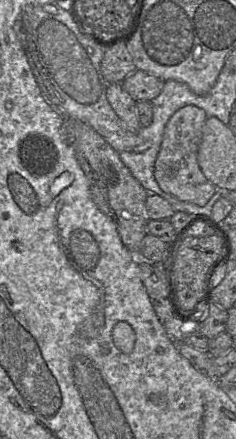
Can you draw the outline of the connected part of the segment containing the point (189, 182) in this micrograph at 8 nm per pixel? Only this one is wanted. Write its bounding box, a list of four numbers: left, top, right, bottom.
[154,105,216,206]

